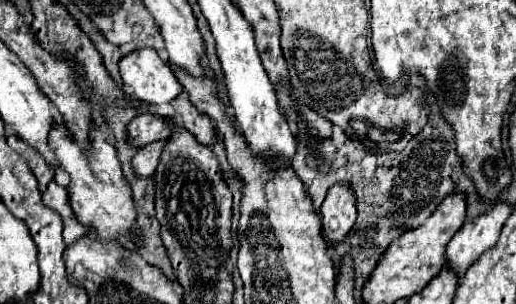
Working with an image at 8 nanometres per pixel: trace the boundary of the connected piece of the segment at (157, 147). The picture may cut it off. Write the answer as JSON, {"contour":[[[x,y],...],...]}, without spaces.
{"contour":[[[164,140],[152,142],[152,144],[144,146],[144,148],[140,148],[138,154],[132,158],[132,174],[136,178],[152,176],[152,172],[156,170],[156,164],[158,164],[162,148],[164,148]]]}

